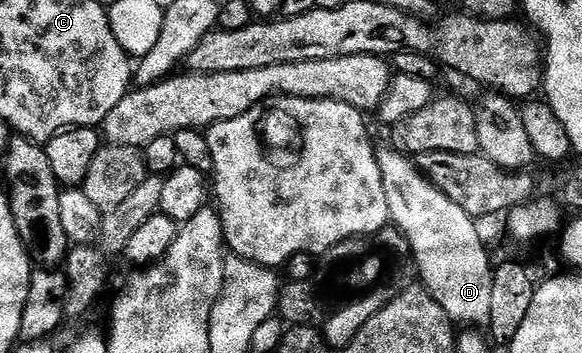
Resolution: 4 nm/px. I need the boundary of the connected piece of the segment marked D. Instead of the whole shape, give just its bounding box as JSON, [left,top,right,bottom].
[377,149,494,328]

